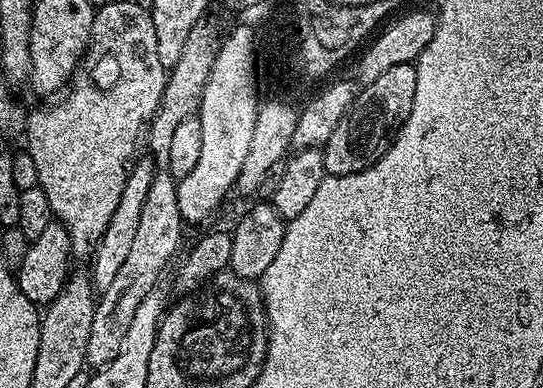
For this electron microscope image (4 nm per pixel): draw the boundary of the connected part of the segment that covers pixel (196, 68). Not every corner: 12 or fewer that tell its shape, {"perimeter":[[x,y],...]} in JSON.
{"perimeter":[[200,20],[168,69],[147,140],[154,171],[131,251],[100,293],[87,361],[110,364],[181,244],[175,129],[201,110],[219,47]]}

